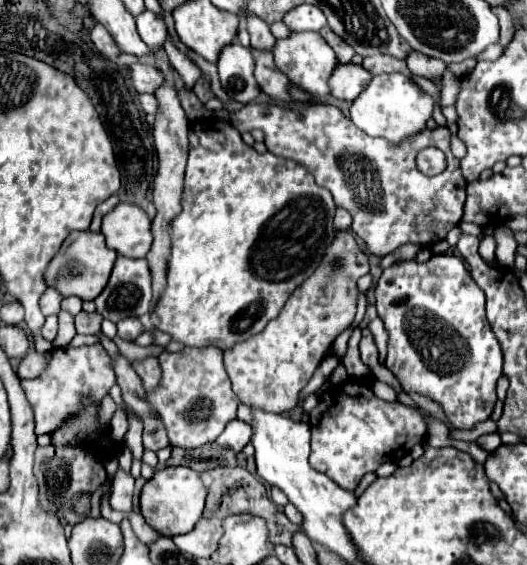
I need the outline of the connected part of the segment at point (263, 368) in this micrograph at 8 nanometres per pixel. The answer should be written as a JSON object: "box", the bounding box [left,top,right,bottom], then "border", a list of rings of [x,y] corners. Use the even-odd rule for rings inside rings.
{"box":[224,230,368,414],"border":[[[338,230],[320,266],[294,290],[282,314],[274,322],[268,322],[262,334],[224,352],[224,366],[240,402],[280,414],[298,406],[302,388],[328,356],[334,340],[352,324],[360,294],[356,282],[368,272],[368,254],[348,230]]]}

